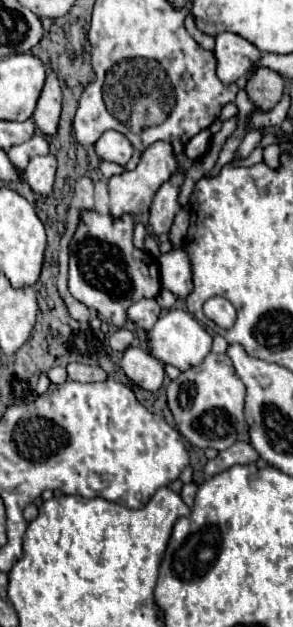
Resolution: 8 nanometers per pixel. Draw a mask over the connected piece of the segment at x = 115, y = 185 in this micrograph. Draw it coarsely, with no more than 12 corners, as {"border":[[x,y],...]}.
{"border":[[169,141],[109,179],[111,215],[145,213],[177,171]]}

